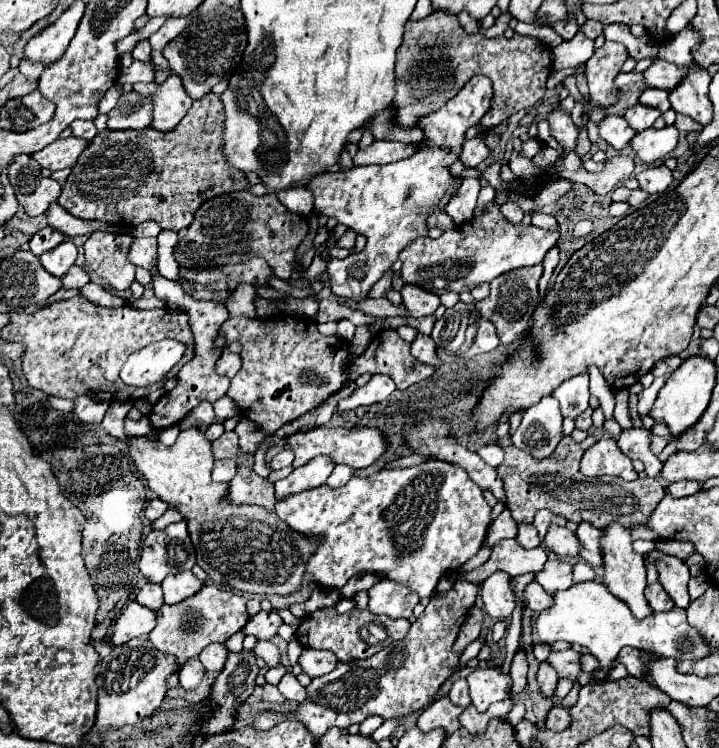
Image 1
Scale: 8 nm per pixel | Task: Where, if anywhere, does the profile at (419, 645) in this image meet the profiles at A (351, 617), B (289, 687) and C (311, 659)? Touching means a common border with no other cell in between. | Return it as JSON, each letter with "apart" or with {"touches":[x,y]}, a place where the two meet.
{"A":{"touches":[380,650]},"B":{"touches":[305,697]},"C":{"touches":[326,673]}}

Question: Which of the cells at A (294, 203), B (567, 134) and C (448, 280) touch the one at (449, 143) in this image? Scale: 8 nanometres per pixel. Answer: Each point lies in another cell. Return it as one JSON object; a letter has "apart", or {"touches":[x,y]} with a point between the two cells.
{"A":{"touches":[314,198]},"B":"apart","C":{"touches":[410,243]}}

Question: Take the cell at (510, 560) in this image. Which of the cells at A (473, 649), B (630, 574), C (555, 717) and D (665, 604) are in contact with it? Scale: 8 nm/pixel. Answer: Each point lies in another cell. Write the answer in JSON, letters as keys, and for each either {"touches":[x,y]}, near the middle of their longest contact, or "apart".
{"A":"apart","B":"apart","C":"apart","D":"apart"}

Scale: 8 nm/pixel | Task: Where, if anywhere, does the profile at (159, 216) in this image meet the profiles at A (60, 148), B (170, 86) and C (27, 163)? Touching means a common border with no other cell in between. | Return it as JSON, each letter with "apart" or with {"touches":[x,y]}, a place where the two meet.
{"A":{"touches":[79,155]},"B":{"touches":[177,125]},"C":{"touches":[59,193]}}

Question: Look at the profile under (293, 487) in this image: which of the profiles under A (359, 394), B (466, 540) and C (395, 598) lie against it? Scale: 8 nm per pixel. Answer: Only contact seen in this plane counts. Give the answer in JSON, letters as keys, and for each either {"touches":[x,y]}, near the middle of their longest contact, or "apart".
{"A":"apart","B":{"touches":[300,492]},"C":"apart"}

